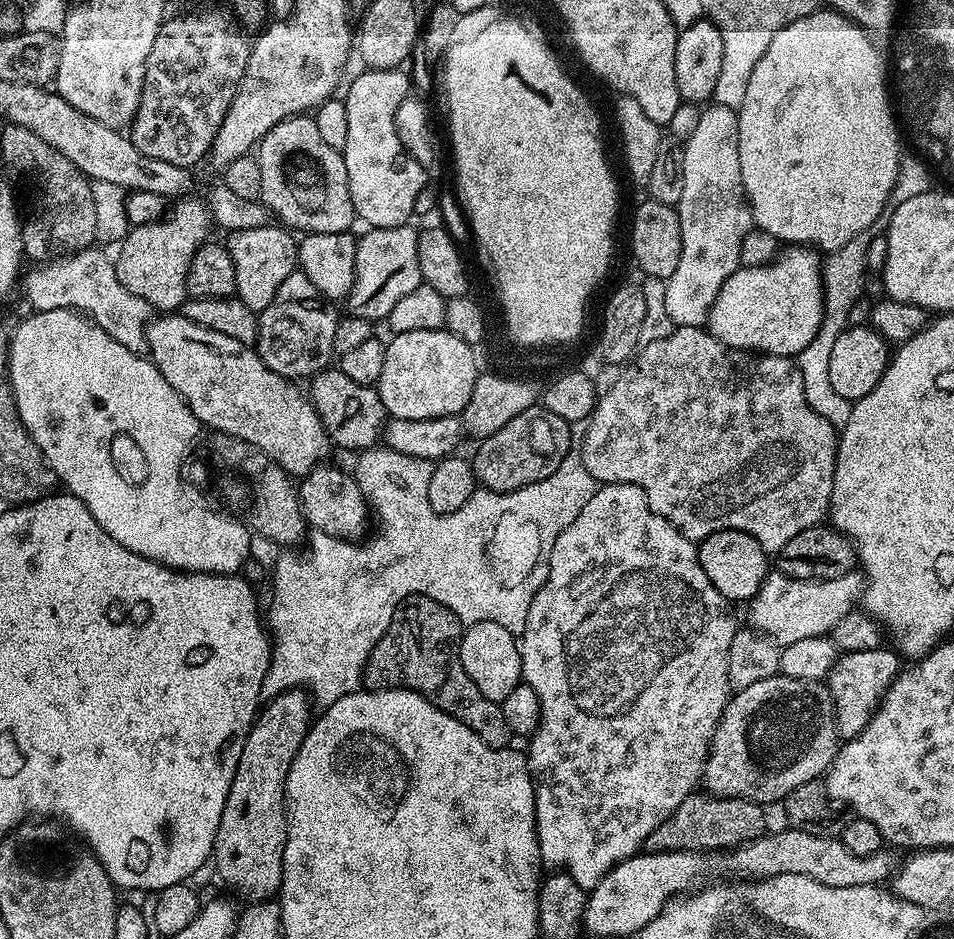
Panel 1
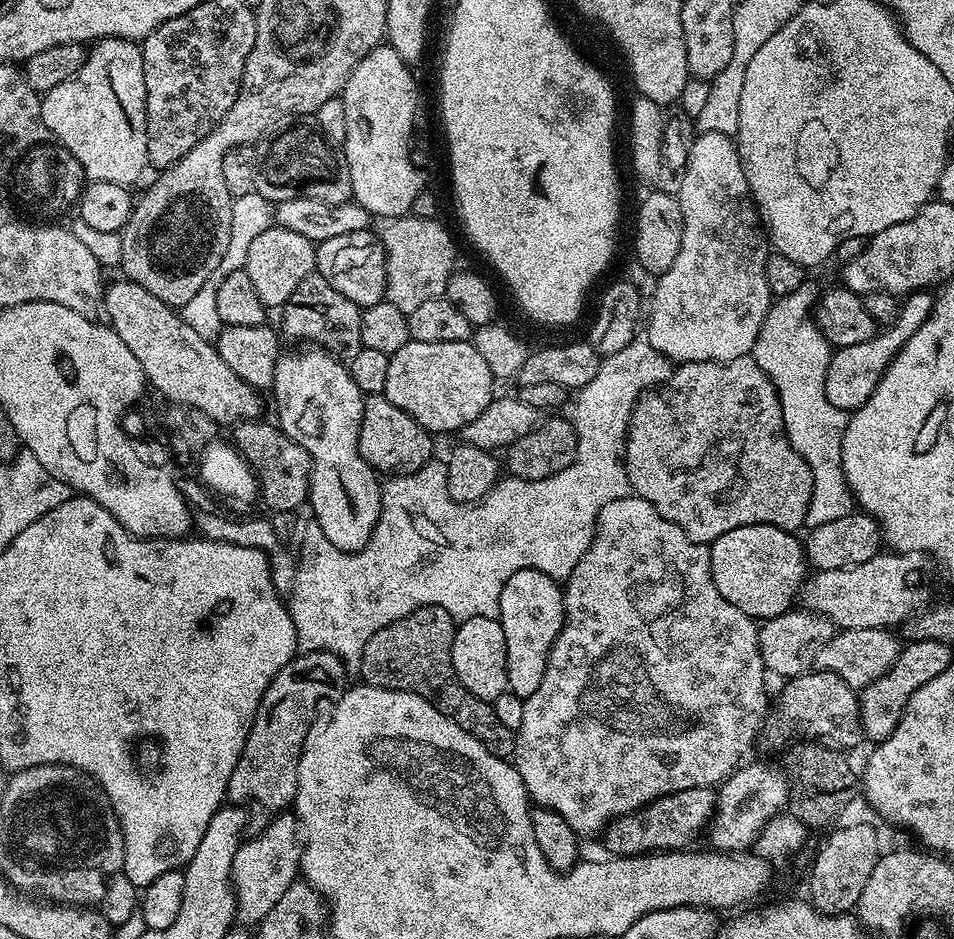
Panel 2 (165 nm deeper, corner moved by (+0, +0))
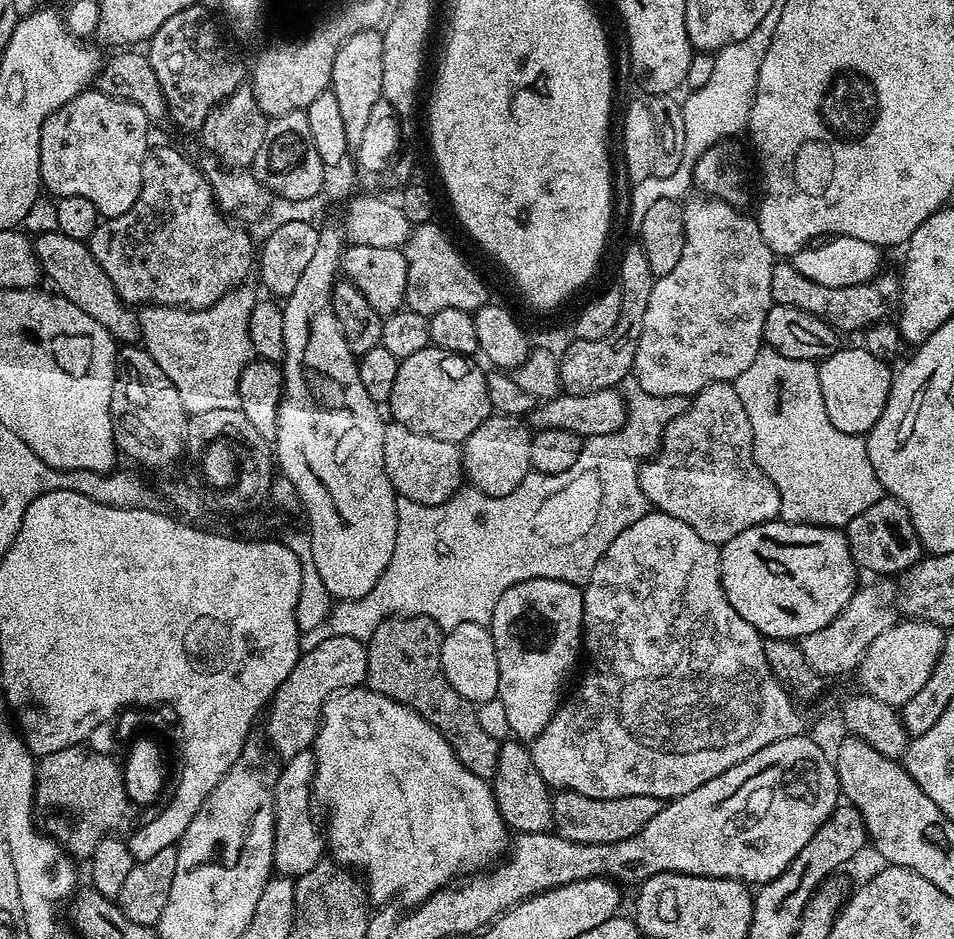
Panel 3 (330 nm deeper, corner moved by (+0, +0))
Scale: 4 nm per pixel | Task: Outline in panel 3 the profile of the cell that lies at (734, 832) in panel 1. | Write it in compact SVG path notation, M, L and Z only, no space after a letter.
M560 790L553 795L552 811L554 828L566 840L579 844L613 844L626 838L634 838L654 818L662 807L659 795L634 794L622 798L602 798L595 800L577 792Z

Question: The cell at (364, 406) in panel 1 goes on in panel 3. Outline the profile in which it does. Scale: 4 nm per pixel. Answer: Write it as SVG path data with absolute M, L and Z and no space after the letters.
M392 422L384 430L382 458L386 478L390 478L397 497L419 504L443 504L461 491L460 480L462 484L465 479L462 452L449 440L427 436Z

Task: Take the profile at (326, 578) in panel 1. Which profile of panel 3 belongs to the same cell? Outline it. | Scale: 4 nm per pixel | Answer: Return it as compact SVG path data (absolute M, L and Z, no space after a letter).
M632 378L625 380L622 388L624 406L628 409L628 418L625 420L623 428L616 432L611 432L609 436L587 437L584 440L584 449L578 454L578 462L574 462L574 466L570 466L570 470L566 470L562 474L542 474L541 472L529 471L528 476L522 478L522 482L518 487L510 490L510 494L505 496L482 496L479 492L472 490L469 491L469 496L457 494L451 496L449 500L445 500L443 504L419 504L414 500L397 499L396 517L398 518L398 526L396 527L396 545L386 570L378 578L375 586L362 598L339 601L331 609L330 615L326 620L327 631L333 636L349 636L350 638L358 638L366 642L372 637L372 631L383 620L402 615L429 616L432 620L437 620L440 623L440 627L445 630L458 626L462 622L488 624L492 619L494 610L498 606L498 598L502 598L504 591L518 582L532 580L535 576L546 576L551 580L564 580L568 584L575 585L587 581L588 577L592 575L594 566L598 566L598 562L606 554L610 542L614 542L614 538L618 538L618 534L622 534L622 530L626 530L626 526L638 522L638 518L642 518L649 512L650 505L648 499L642 494L642 486L640 485L641 463L659 445L660 438L664 434L664 427L675 416L682 414L686 407L685 397L655 396L646 391L645 388L639 387L637 381Z

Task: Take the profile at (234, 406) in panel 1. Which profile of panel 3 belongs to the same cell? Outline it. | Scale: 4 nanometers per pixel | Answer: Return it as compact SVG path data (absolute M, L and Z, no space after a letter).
M60 231L42 233L34 240L36 256L42 262L43 271L53 280L55 291L65 296L70 302L74 302L94 322L98 322L112 335L117 342L135 341L135 336L140 332L140 320L135 316L133 309L121 300L120 295L114 290L110 278L98 266L98 262L92 256L92 249L83 240L75 240Z

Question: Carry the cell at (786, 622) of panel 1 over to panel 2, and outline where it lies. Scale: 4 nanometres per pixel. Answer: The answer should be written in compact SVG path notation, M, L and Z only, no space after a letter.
M881 551L880 555L842 570L817 571L807 577L802 604L809 612L830 618L837 629L886 628L901 625L929 603L928 592L920 585L925 553Z

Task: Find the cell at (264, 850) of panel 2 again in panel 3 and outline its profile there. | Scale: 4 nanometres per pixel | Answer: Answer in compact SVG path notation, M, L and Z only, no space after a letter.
M311 751L298 754L293 760L287 761L283 765L284 769L279 769L278 775L274 780L272 793L274 794L274 818L276 819L276 827L272 830L272 862L275 871L284 878L298 878L302 874L306 874L310 870L314 870L314 866L318 866L318 862L325 859L326 856L326 832L316 821L316 816L312 813L312 804L314 805L314 756Z

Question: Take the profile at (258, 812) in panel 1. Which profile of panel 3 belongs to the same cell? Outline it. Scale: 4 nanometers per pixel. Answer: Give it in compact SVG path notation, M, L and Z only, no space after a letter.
M325 635L325 640L320 640L312 649L301 655L300 661L290 670L286 682L278 686L275 696L270 701L267 709L268 716L268 740L267 747L273 757L287 762L293 760L298 754L309 751L315 745L316 731L320 729L320 718L324 710L324 704L336 693L361 687L368 679L368 650L365 641L349 636Z

